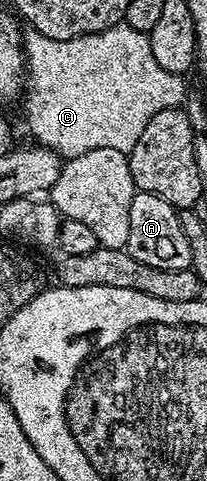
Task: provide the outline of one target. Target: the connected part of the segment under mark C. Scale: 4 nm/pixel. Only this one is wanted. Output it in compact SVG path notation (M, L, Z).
M116 23L101 33L57 41L41 33L28 30L23 44L25 54L25 90L22 92L23 111L27 114L27 127L35 134L34 142L40 147L53 149L64 160L89 153L89 149L117 149L130 153L137 145L137 137L145 125L161 109L182 108L189 92L184 76L174 75L153 58L151 37L146 31L129 29L127 23Z

